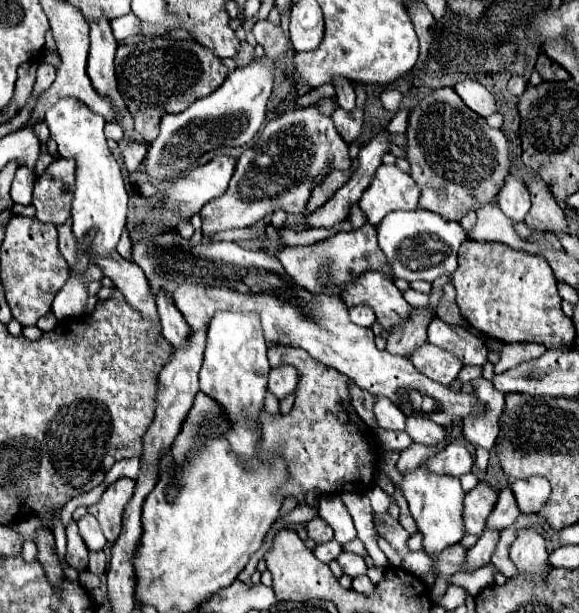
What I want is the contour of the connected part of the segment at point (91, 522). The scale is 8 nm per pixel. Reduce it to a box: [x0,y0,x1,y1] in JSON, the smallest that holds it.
[77,514,107,550]

